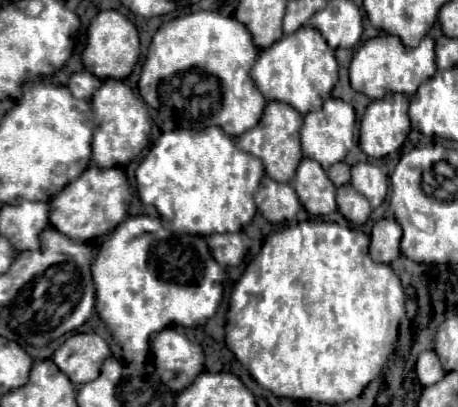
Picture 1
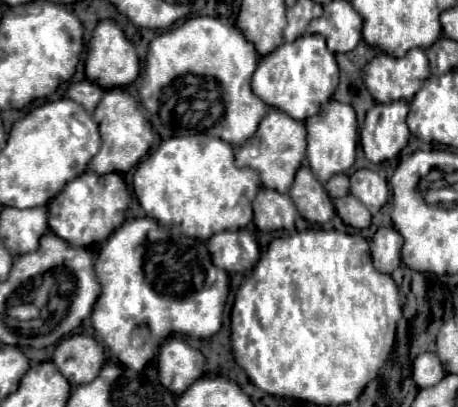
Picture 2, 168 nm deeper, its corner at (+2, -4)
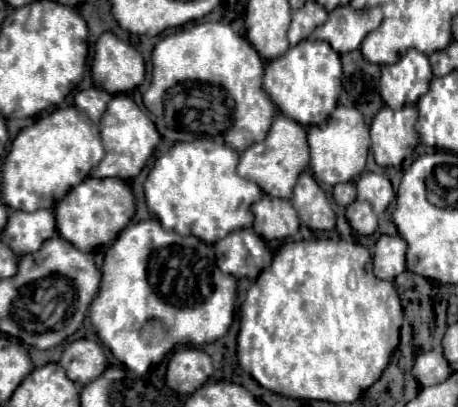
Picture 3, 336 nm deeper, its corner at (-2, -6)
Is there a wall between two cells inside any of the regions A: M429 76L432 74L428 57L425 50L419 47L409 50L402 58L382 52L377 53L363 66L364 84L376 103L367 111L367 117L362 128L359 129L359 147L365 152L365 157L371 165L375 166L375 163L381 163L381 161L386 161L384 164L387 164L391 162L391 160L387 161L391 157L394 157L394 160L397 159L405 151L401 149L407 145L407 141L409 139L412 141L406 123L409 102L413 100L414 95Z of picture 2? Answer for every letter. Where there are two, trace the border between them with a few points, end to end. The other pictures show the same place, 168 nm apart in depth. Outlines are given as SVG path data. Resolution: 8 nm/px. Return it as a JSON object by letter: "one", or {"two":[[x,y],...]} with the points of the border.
{"A":{"two":[[376,102],[389,102],[398,99],[404,99],[408,102]]}}

